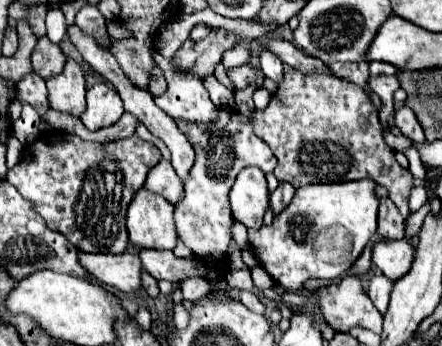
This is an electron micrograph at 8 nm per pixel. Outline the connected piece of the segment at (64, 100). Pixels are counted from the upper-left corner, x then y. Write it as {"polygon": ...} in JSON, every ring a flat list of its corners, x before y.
{"polygon":[[67,59,63,71,47,79,49,105,53,109,81,115,85,107,85,77,75,59]]}

